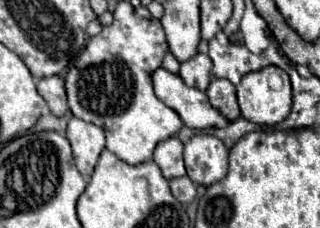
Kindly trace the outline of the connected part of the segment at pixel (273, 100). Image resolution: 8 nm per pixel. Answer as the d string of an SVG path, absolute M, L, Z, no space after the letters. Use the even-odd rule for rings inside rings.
M264 67L244 75L238 89L238 105L244 119L256 125L276 125L288 117L292 107L292 87L286 71L280 67ZM276 73L282 77L280 89L270 89L268 77Z

